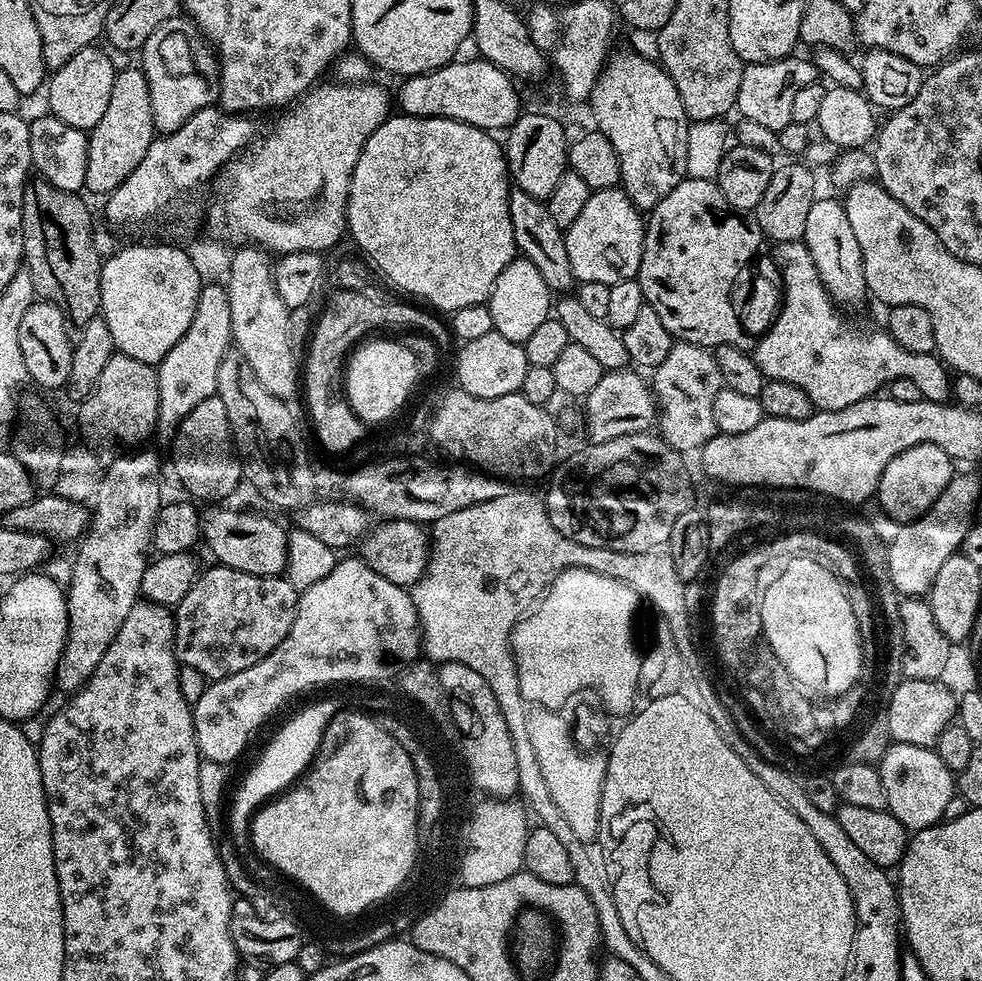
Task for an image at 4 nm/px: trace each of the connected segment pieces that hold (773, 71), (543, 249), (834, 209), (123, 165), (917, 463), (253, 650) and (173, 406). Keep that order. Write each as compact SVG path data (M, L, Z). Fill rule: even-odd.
M799 54L783 56L780 60L771 60L765 64L745 64L742 74L742 86L738 86L736 108L752 124L760 128L769 128L772 134L780 132L782 126L792 123L790 109L798 90L810 86L818 79L818 73L811 59L804 60Z
M513 187L508 194L508 205L510 226L514 226L514 242L519 255L525 260L534 262L534 266L538 266L538 274L542 274L542 279L551 292L571 293L577 278L570 270L570 257L566 254L565 229L560 228L558 222L554 222L547 203L526 194L521 188Z
M816 199L814 206L810 206L810 214L806 218L803 241L810 250L810 258L814 258L814 266L830 298L840 306L862 303L864 296L869 295L862 266L862 249L858 247L858 238L854 235L850 218L846 218L846 210L839 199Z
M131 66L117 71L114 87L110 89L110 102L98 126L88 132L88 153L86 154L86 178L84 188L97 192L100 198L107 197L146 158L146 150L150 150L152 141L157 135L154 118L150 114L150 86L146 86L146 78L139 67Z
M919 444L910 446L910 450L902 450L894 458L890 458L890 466L882 470L882 478L878 489L879 507L896 520L907 522L917 520L926 509L944 491L954 475L954 461L952 457L933 444Z
M211 566L197 575L195 582L190 586L190 590L186 590L186 594L182 598L182 602L175 605L174 619L176 629L174 630L174 646L176 647L176 659L180 664L192 666L194 670L198 670L198 674L202 674L204 679L211 682L213 680L221 680L230 674L238 674L238 670L246 670L246 666L254 666L254 662L262 662L262 658L266 658L266 654L270 654L270 650L274 650L274 646L278 646L278 642L282 642L282 638L286 638L286 634L290 634L290 626L294 626L294 614L296 613L296 602L298 593L296 588L283 575L279 576L259 576L258 574L246 574L242 570L234 570L223 566Z
M205 283L198 294L198 306L186 334L182 334L170 354L166 354L166 358L155 365L158 374L157 437L161 436L164 442L170 442L175 438L178 426L182 426L186 414L190 414L198 402L206 402L206 398L216 395L218 366L222 366L222 358L233 344L228 289L223 283Z

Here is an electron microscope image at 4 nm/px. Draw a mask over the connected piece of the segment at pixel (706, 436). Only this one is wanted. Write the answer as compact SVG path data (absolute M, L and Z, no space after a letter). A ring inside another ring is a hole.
M673 343L670 354L666 354L666 362L651 373L650 387L656 397L659 435L673 450L681 454L695 453L717 436L714 398L718 398L724 387L724 379L709 349L698 344Z

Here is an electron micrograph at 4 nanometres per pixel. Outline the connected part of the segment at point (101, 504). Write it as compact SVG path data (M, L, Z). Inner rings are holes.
M132 450L129 456L120 456L112 465L103 469L101 485L98 486L98 492L94 503L90 508L90 523L87 531L79 541L80 549L76 552L76 560L71 561L72 577L66 586L66 595L68 597L68 633L66 634L66 642L62 654L58 658L56 673L54 675L55 687L60 687L64 694L71 694L77 688L81 688L89 677L92 676L94 670L98 666L98 662L102 660L106 654L106 650L110 650L110 642L114 642L114 634L118 634L118 630L122 626L122 622L126 622L126 614L130 614L130 610L138 603L140 596L140 587L142 586L142 574L146 570L150 559L152 547L152 531L154 530L154 518L159 514L162 507L162 499L160 500L160 456L156 452L140 452L144 450Z

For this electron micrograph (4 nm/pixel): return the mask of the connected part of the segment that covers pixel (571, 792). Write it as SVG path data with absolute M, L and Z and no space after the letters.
M539 706L529 707L527 711L526 730L550 797L562 810L562 816L570 830L574 830L574 835L579 840L592 842L600 836L600 803L608 769L607 759L603 755L592 756L596 754L581 748L576 743L573 729L560 717L559 711Z

